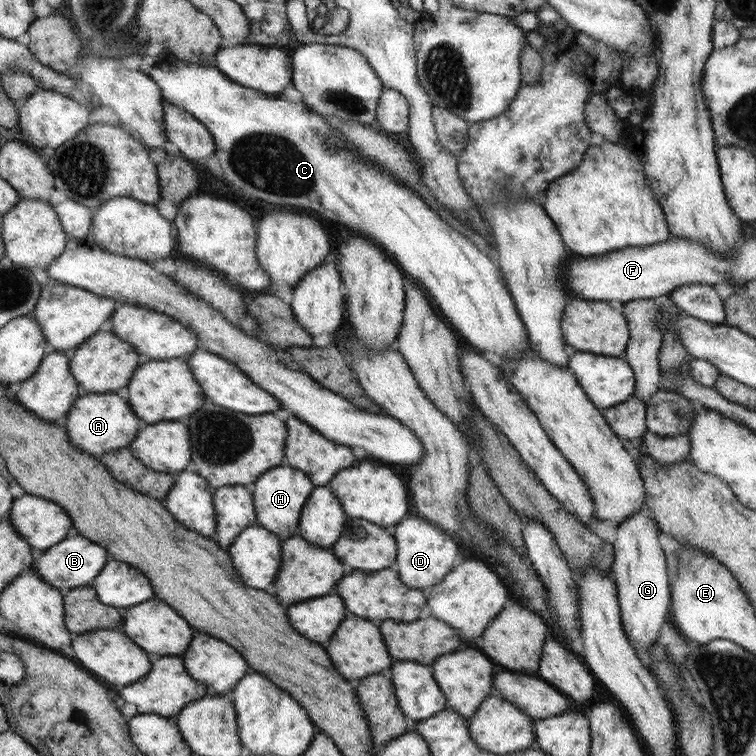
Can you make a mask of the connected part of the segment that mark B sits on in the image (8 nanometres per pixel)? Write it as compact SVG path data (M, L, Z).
M72 534L59 542L58 545L51 546L50 549L36 554L32 569L50 586L67 591L92 586L95 578L102 572L109 559L108 551L99 543L84 538L84 535Z

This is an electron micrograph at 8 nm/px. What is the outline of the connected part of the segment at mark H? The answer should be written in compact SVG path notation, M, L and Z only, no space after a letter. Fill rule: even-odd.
M283 463L267 470L250 488L254 495L255 513L258 515L260 526L272 531L272 534L282 541L298 534L299 518L311 498L311 493L315 491L315 484L312 483L309 475L303 470Z

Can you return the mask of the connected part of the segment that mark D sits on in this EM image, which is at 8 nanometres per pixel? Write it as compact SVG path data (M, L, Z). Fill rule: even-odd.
M410 516L404 522L400 522L398 530L393 532L399 542L399 557L396 558L394 569L409 587L420 590L434 587L454 568L456 556L460 554L460 546L452 540L453 536L448 536L438 526Z

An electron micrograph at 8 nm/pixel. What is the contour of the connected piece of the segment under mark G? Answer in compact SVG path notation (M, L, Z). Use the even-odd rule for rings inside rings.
M642 513L633 514L629 520L618 525L613 543L615 560L609 577L616 583L619 605L622 607L623 629L631 639L632 646L641 656L646 656L658 640L660 628L668 616L670 588L668 588L668 568L666 556L658 544L658 532Z

